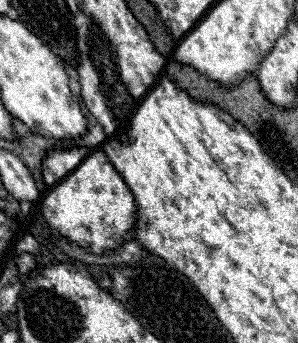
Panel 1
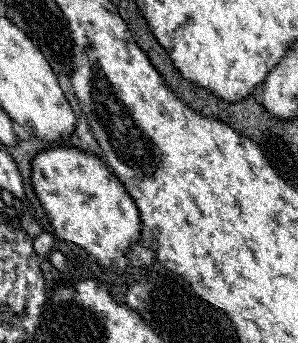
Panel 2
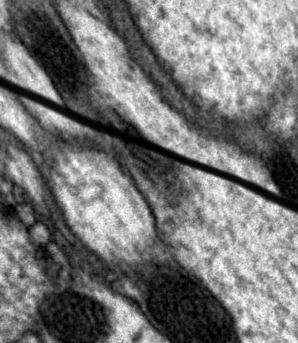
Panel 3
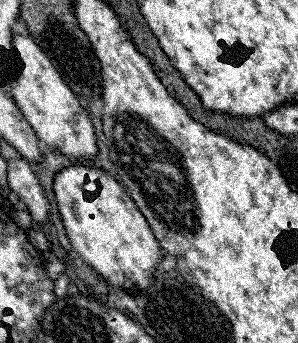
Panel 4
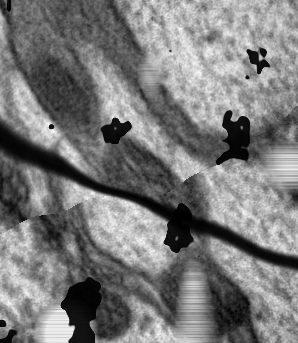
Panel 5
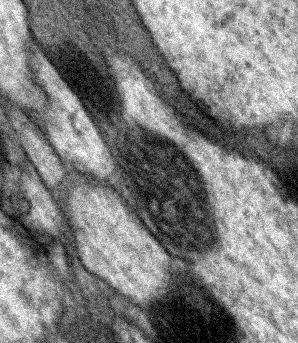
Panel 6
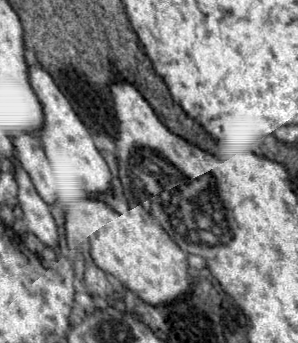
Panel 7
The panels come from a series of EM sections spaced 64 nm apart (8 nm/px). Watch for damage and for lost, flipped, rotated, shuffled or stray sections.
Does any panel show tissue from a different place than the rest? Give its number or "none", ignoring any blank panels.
none

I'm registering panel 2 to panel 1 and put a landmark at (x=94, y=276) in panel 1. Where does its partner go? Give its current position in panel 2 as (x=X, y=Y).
(x=112, y=287)

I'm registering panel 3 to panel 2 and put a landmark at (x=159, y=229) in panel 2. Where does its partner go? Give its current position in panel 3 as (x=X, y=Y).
(x=170, y=224)

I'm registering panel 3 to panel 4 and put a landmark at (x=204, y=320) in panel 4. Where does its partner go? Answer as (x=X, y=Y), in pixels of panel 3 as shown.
(x=206, y=314)

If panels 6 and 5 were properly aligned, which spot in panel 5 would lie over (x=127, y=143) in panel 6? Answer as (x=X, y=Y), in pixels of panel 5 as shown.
(x=114, y=160)

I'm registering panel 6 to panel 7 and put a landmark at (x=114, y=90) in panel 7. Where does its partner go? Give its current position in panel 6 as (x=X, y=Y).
(x=124, y=84)

